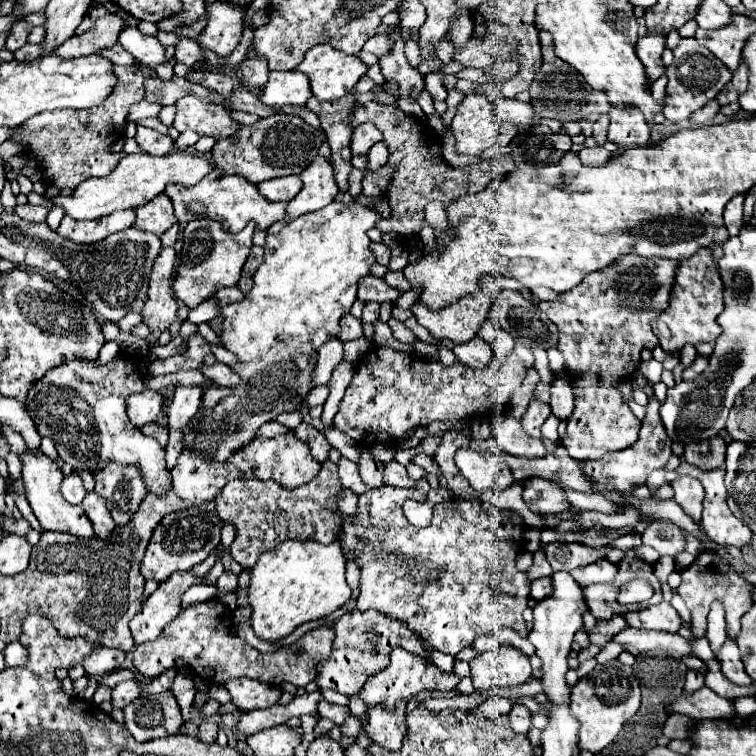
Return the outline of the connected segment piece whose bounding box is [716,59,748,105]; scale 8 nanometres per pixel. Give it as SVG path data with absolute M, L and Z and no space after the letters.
M742 59L740 67L736 69L736 73L732 77L732 81L722 89L722 93L718 93L716 99L718 99L720 105L726 105L730 101L738 101L738 97L746 91L746 87L748 87L748 65Z

